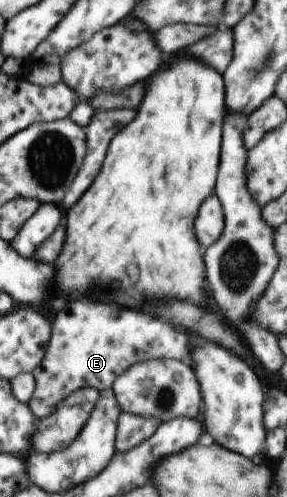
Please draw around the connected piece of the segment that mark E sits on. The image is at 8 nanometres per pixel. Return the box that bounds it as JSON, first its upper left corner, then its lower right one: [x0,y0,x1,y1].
[29,299,188,417]

